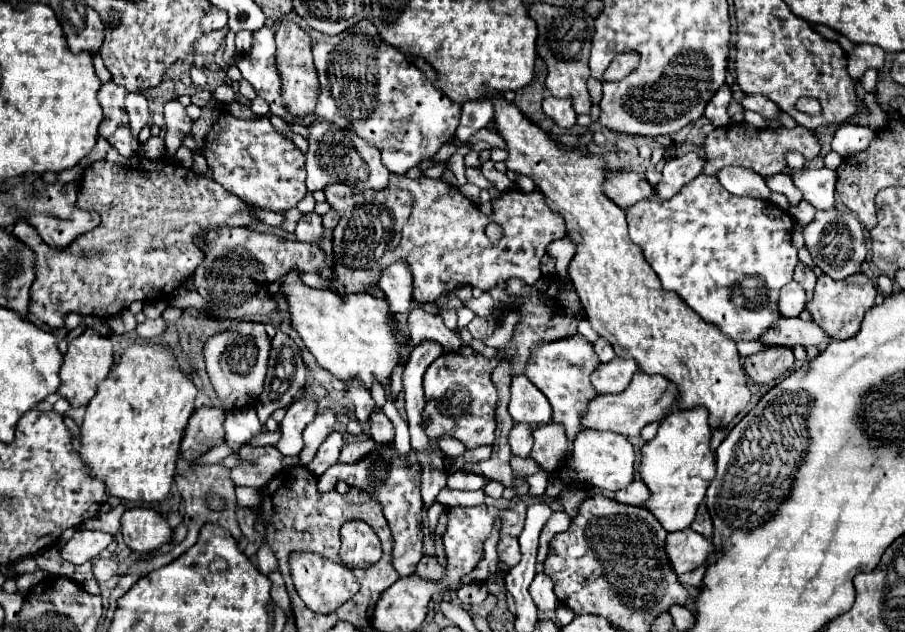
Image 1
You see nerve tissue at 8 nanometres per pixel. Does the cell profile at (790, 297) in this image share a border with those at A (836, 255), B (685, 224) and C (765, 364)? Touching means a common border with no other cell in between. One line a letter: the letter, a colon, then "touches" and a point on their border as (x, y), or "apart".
A: apart
B: touches (777, 298)
C: apart

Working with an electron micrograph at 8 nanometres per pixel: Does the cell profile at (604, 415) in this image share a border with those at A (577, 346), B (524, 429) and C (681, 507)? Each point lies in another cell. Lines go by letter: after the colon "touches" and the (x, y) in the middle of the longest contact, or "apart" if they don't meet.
A: touches (585, 410)
B: apart
C: touches (667, 414)

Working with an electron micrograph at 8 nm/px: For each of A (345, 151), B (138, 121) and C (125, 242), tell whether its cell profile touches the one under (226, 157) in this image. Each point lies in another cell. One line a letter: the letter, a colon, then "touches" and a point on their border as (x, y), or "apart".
A: touches (305, 174)
B: apart
C: touches (229, 192)

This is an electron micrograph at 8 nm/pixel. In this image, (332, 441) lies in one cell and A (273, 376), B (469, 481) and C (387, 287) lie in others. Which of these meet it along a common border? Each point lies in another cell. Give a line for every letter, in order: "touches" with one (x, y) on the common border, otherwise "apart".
A: apart
B: apart
C: apart

